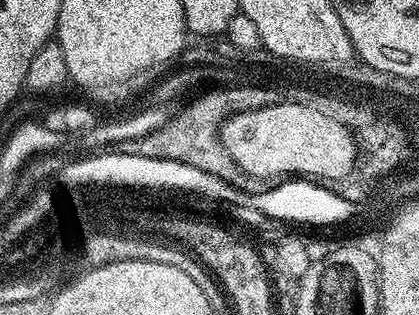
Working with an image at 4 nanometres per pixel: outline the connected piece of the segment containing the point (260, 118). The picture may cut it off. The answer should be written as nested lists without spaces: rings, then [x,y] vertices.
[[[268,106],[239,112],[229,116],[221,124],[220,136],[224,148],[239,171],[242,169],[254,178],[270,178],[269,180],[292,175],[306,178],[309,172],[324,176],[340,176],[350,168],[352,153],[358,148],[355,135],[345,124],[319,111],[300,106],[284,106],[284,108]]]

